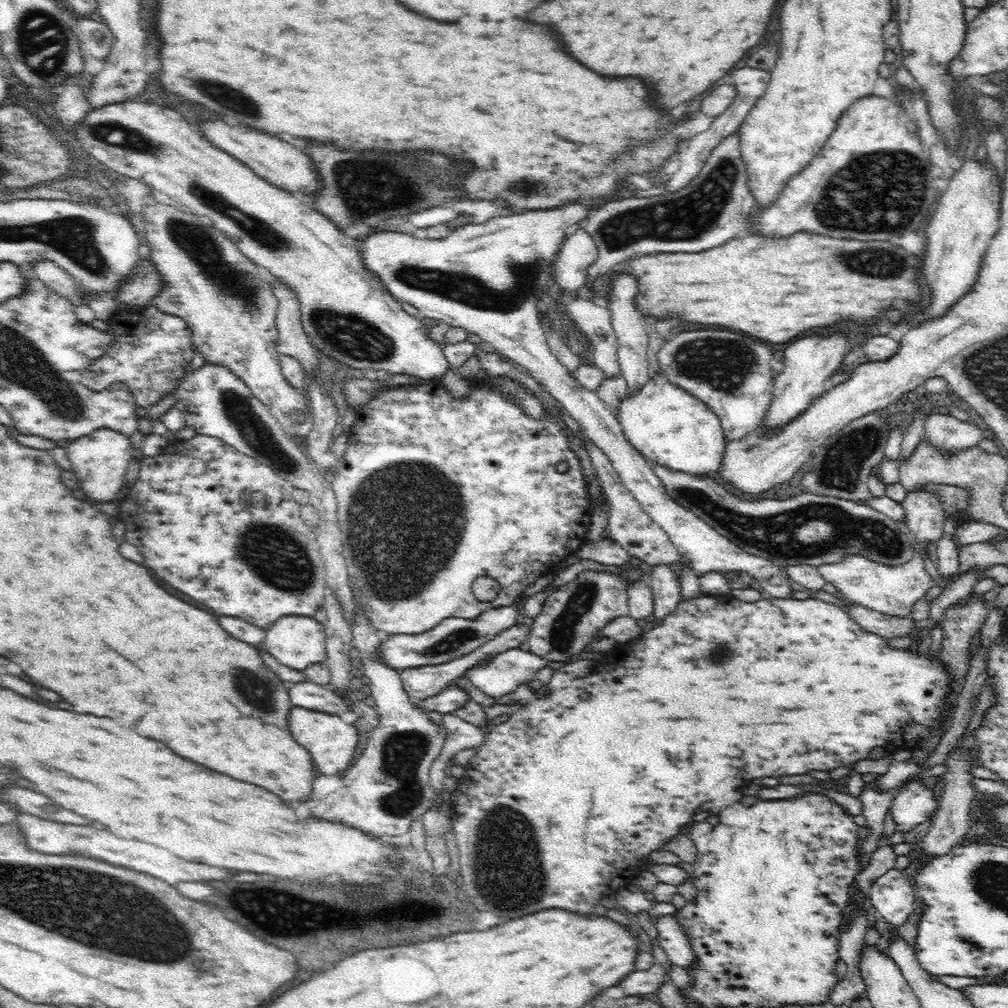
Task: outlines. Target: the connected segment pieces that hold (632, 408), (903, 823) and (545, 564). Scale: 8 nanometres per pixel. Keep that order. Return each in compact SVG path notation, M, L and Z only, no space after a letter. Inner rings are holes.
M664 374L647 378L636 396L620 402L617 424L624 428L629 446L650 463L658 463L672 470L682 470L691 475L715 471L723 453L726 435L708 406L679 386L674 386Z
M914 782L908 788L902 788L904 792L894 798L892 806L892 818L901 833L909 832L914 826L927 822L934 816L938 801L934 800L933 790Z
M426 379L416 390L388 390L382 396L376 394L369 400L368 408L362 408L362 414L352 428L348 452L338 464L338 474L334 476L334 480L329 478L337 501L338 526L342 534L341 542L344 540L343 556L346 558L351 586L362 594L358 602L362 602L364 615L374 629L391 634L426 632L449 617L475 620L487 610L513 604L528 586L540 576L554 572L559 563L566 561L566 558L575 554L589 540L587 534L591 522L592 500L587 491L580 459L570 447L570 436L566 436L566 432L562 430L564 424L558 420L558 416L548 422L538 422L534 416L528 415L520 406L512 406L488 386L478 386L468 402L458 402L446 388L434 388L434 383L434 380ZM481 576L494 578L500 584L502 590L494 602L478 602L474 598L472 585Z

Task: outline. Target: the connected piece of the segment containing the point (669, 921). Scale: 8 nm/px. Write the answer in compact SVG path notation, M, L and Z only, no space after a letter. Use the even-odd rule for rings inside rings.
M664 915L657 917L654 923L658 931L655 940L660 943L666 956L673 964L685 965L691 957L691 950L676 919L672 919L672 915Z

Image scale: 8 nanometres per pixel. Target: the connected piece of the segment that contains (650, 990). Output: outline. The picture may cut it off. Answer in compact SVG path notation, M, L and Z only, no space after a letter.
M654 964L648 970L634 970L626 974L618 986L629 995L656 994L664 980L668 980L665 969L660 964Z

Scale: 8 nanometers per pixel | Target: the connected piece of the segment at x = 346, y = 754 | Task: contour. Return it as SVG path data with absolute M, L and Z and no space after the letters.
M293 706L289 713L289 730L292 738L310 752L318 773L322 775L340 774L351 763L356 748L360 748L360 736L356 727L332 713Z

